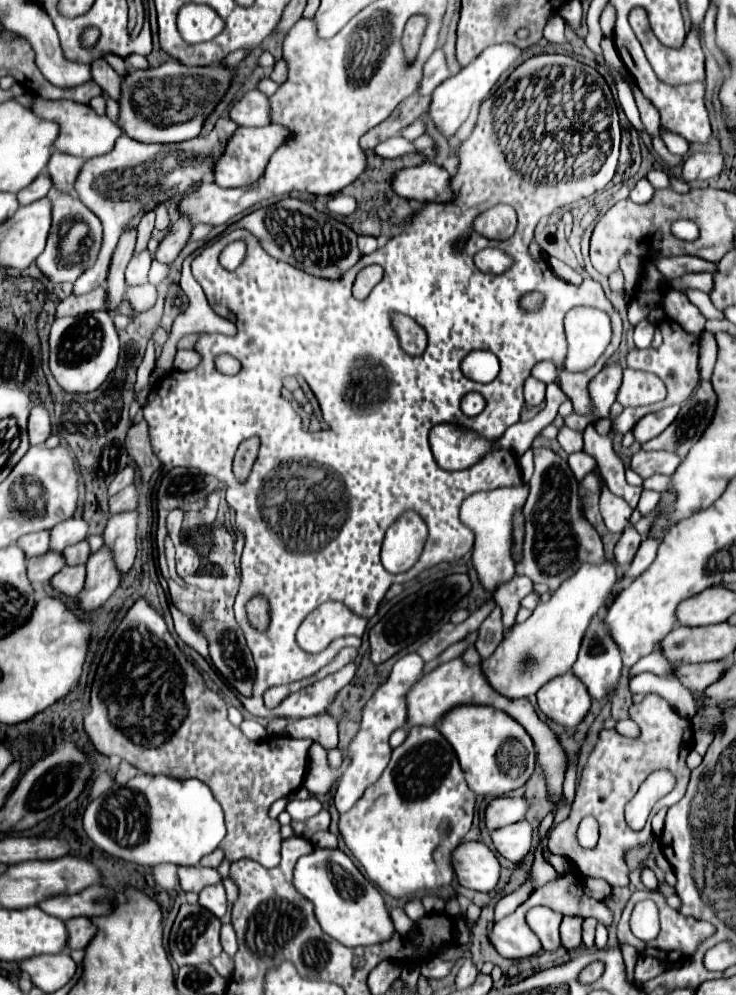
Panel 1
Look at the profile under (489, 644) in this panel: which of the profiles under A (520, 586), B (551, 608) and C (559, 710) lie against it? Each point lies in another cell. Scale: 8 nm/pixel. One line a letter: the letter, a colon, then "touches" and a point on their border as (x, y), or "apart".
A: touches (501, 616)
B: touches (496, 647)
C: apart

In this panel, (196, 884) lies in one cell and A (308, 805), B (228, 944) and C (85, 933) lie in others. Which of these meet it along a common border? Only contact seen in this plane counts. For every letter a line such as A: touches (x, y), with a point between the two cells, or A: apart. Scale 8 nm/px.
A: apart
B: apart
C: apart

